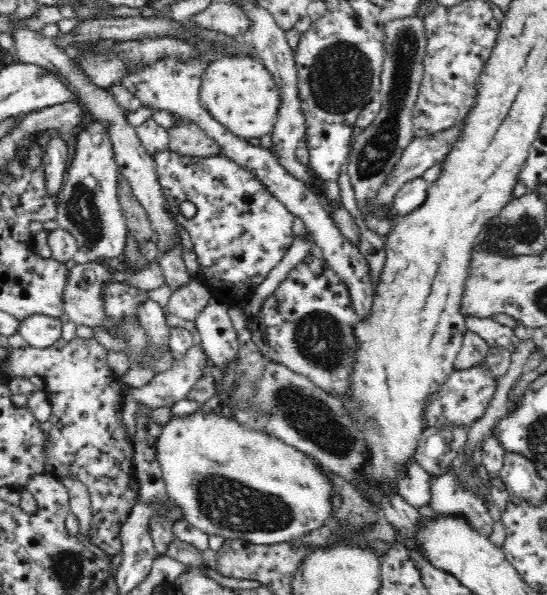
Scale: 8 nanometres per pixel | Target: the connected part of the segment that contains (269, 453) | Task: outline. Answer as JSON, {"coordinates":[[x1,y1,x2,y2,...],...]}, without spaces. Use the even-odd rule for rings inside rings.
{"coordinates":[[203,410,174,415,162,425,152,445,166,491,180,511,181,519,208,535,267,546,300,538,322,527,324,521,332,517,332,496,335,493,317,461,276,436,242,424,234,417]]}

